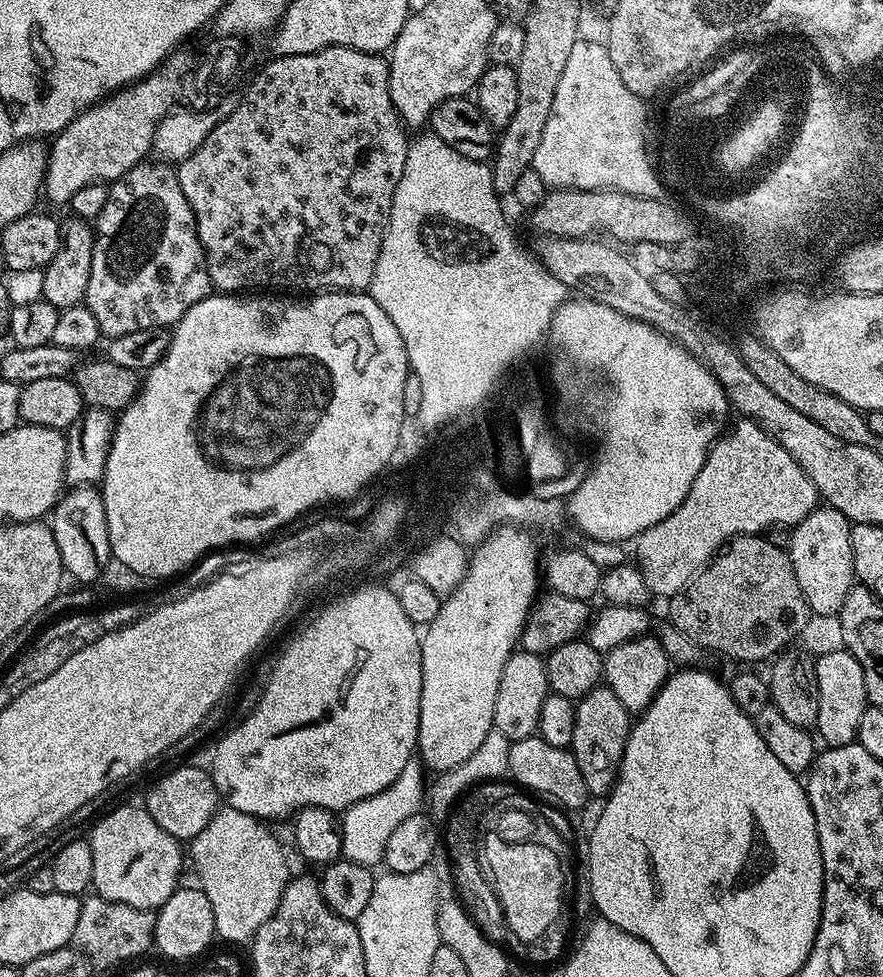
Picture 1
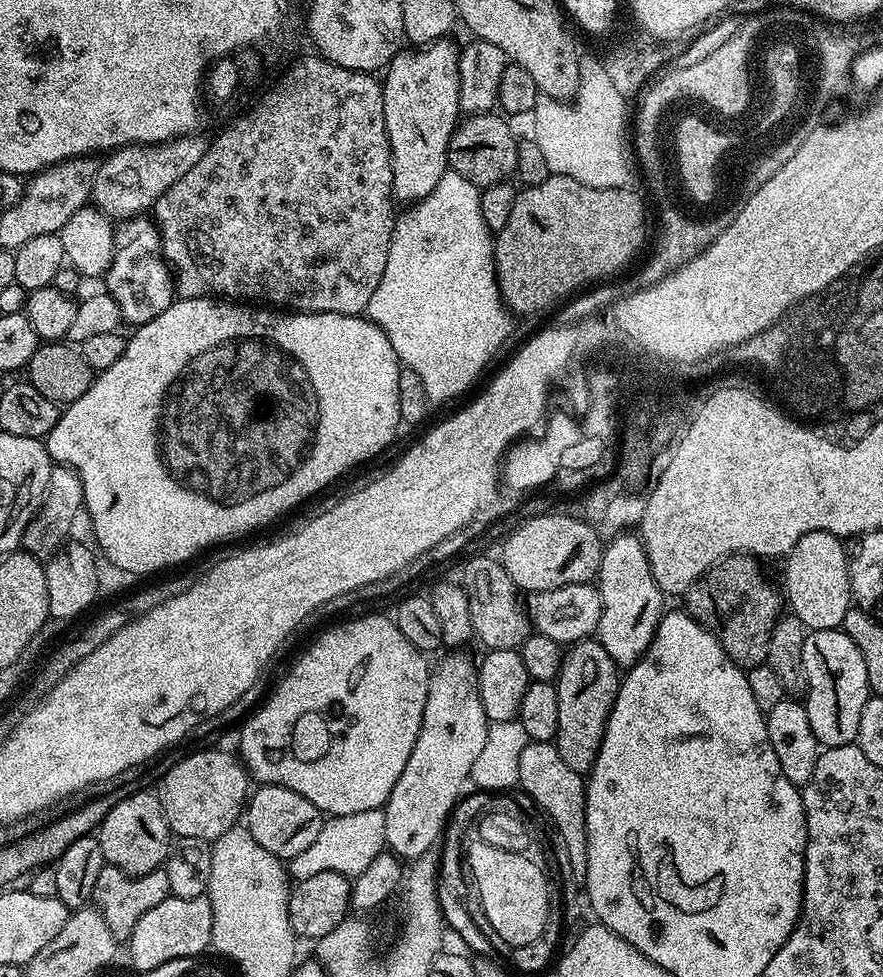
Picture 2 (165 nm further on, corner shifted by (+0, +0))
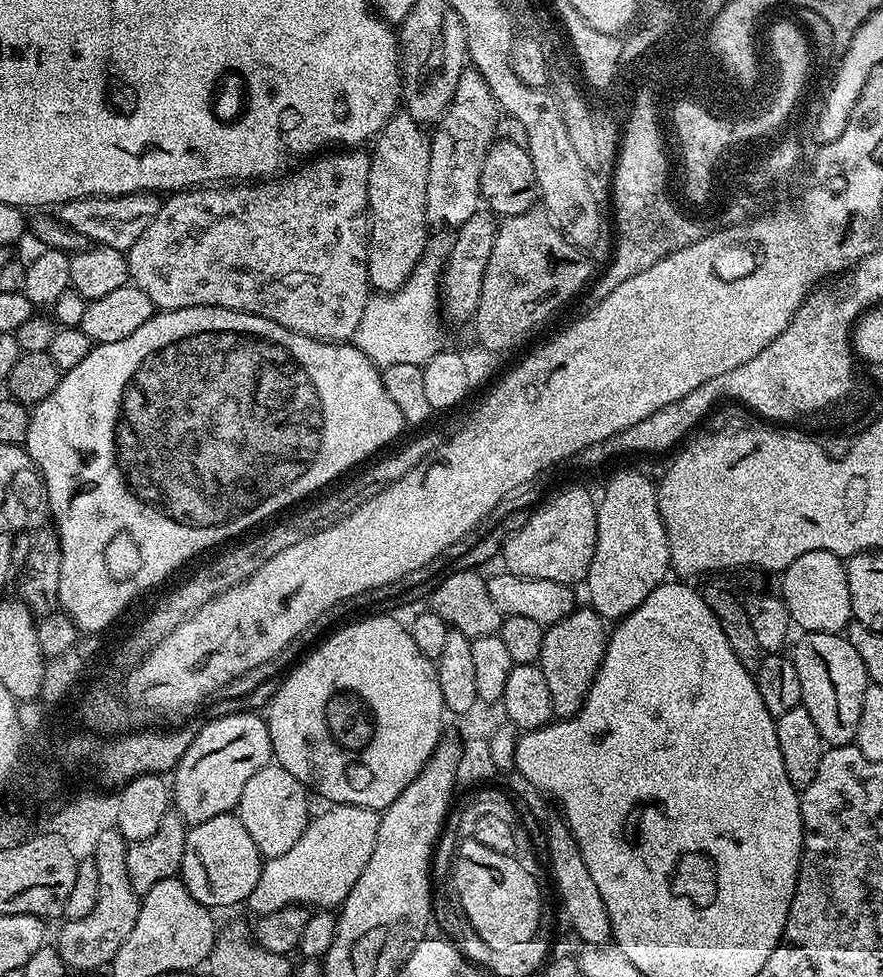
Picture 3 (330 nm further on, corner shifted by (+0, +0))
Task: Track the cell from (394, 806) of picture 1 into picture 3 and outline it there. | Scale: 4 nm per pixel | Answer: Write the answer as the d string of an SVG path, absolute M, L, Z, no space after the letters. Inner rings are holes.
M332 804L325 812L320 812L317 816L315 813L309 819L302 838L298 838L298 842L294 842L294 846L290 846L286 854L278 854L263 861L258 886L254 886L250 898L246 901L246 908L256 912L257 917L262 917L293 906L332 910L343 904L346 894L350 894L354 882L358 882L362 870L366 870L366 862L370 862L374 854L379 821L380 812L377 809L353 804Z

